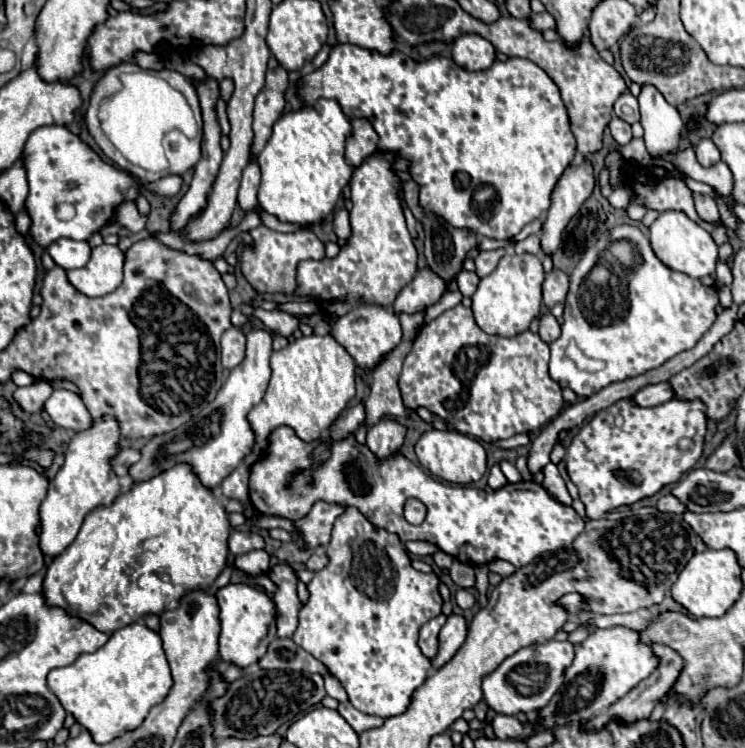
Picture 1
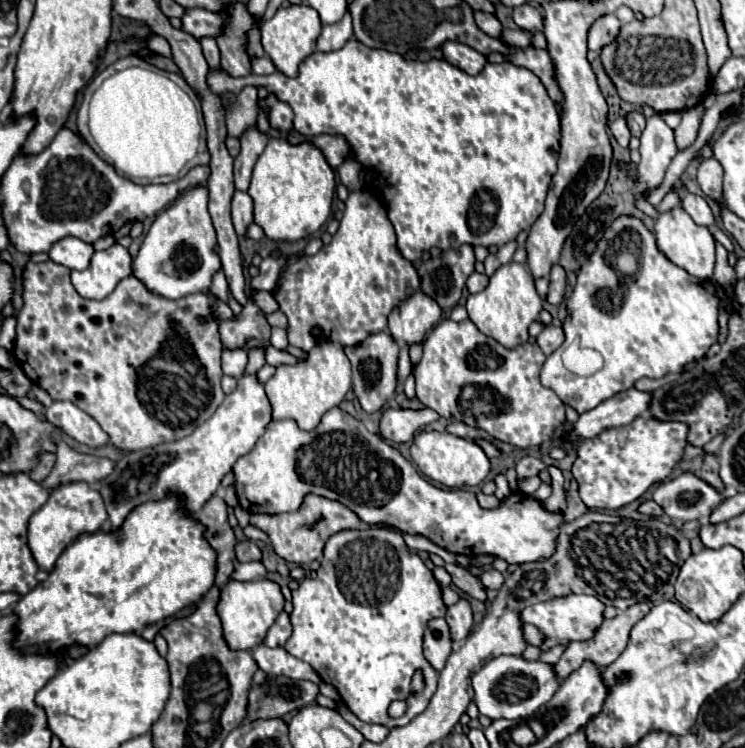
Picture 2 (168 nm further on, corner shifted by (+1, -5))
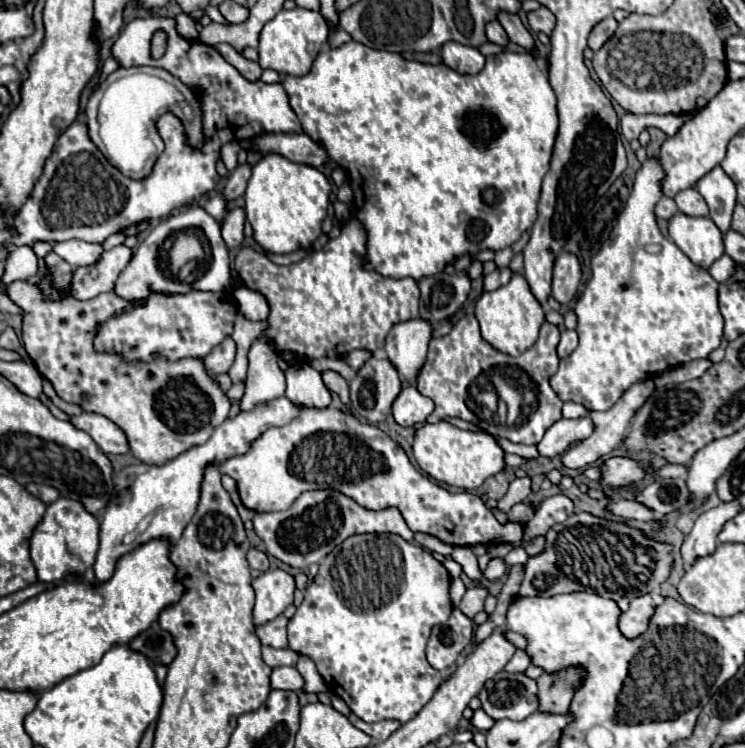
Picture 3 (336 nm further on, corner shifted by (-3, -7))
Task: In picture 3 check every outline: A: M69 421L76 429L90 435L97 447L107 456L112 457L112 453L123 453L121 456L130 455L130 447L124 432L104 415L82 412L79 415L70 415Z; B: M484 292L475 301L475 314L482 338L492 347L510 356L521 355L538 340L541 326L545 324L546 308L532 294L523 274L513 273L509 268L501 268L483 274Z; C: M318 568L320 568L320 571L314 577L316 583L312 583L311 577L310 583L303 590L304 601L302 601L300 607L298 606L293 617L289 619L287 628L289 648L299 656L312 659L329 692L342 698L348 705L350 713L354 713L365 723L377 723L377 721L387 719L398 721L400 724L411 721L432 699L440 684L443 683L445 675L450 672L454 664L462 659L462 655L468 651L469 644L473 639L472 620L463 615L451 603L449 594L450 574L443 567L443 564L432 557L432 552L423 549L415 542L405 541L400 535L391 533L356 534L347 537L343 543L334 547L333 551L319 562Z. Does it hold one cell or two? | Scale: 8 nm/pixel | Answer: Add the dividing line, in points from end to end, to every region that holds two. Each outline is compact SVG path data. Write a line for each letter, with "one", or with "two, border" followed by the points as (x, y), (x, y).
A: one
B: two, border (513, 273), (505, 284), (484, 292)
C: two, border (454, 607), (443, 623), (435, 625), (431, 629), (424, 648), (427, 662), (444, 676)

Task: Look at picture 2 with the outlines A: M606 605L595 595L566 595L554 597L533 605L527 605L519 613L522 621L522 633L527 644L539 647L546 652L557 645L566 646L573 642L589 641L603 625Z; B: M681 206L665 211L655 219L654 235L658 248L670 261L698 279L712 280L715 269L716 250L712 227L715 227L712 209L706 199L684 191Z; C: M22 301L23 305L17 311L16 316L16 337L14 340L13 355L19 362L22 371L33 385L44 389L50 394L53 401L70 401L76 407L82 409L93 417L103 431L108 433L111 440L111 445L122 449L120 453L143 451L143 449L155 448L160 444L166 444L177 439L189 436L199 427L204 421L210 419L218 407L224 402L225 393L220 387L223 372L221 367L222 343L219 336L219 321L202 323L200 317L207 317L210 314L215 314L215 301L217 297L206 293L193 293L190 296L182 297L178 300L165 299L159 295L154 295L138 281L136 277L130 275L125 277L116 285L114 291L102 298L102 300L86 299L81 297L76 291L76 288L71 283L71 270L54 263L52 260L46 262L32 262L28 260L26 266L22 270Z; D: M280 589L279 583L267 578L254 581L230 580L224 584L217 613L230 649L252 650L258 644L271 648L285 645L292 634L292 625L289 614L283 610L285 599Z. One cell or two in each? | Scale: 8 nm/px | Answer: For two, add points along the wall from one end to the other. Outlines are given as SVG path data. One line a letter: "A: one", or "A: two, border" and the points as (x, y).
A: two, border (523, 624), (530, 623), (541, 634), (542, 640), (539, 646)
B: two, border (681, 206), (697, 224), (707, 225), (710, 228)
C: one
D: two, border (282, 609), (265, 632), (263, 643)

